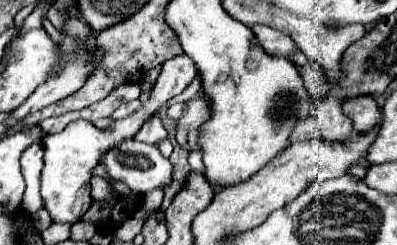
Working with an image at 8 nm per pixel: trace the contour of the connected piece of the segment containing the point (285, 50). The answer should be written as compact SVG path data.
M257 24L251 28L255 32L255 36L259 38L261 46L265 48L265 52L269 52L271 56L283 56L283 58L291 58L295 52L299 52L299 46L289 40L287 34L271 28L271 26L263 26Z

